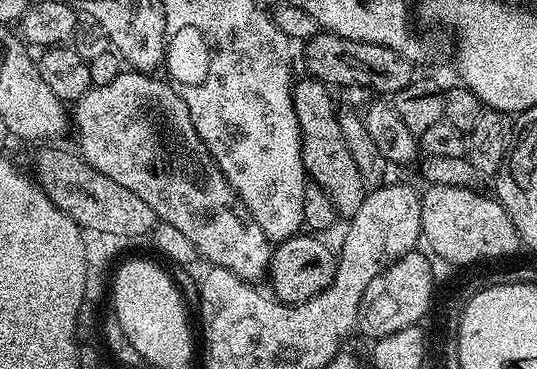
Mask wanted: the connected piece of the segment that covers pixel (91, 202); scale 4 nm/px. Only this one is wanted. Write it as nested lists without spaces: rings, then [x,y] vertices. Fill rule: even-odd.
[[[40,150],[36,154],[36,170],[34,177],[37,186],[50,196],[50,200],[70,220],[78,224],[95,226],[100,230],[111,230],[121,234],[138,234],[141,231],[151,233],[158,224],[156,213],[146,200],[134,196],[130,188],[122,188],[110,176],[102,176],[84,162],[79,153],[68,150]]]

